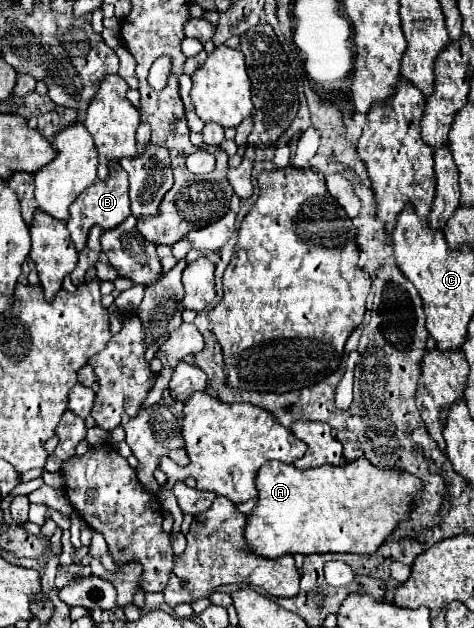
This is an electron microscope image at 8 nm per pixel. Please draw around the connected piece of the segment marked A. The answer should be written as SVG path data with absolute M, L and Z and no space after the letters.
M359 458L355 462L349 462L345 466L317 466L317 468L311 468L311 470L297 470L293 468L293 464L285 464L285 462L267 462L263 464L259 470L257 470L257 476L255 476L255 486L257 486L257 504L251 512L251 516L247 516L247 524L245 524L245 548L257 556L263 556L263 558L281 558L285 554L326 554L326 553L352 553L352 554L372 554L385 542L385 538L393 532L393 528L397 528L397 524L401 524L403 520L407 520L411 508L411 498L423 488L421 480L415 480L413 474L409 472L401 472L401 470L395 470L395 468L389 468L389 470L383 470L383 468L377 468L373 466L369 460L365 458Z

